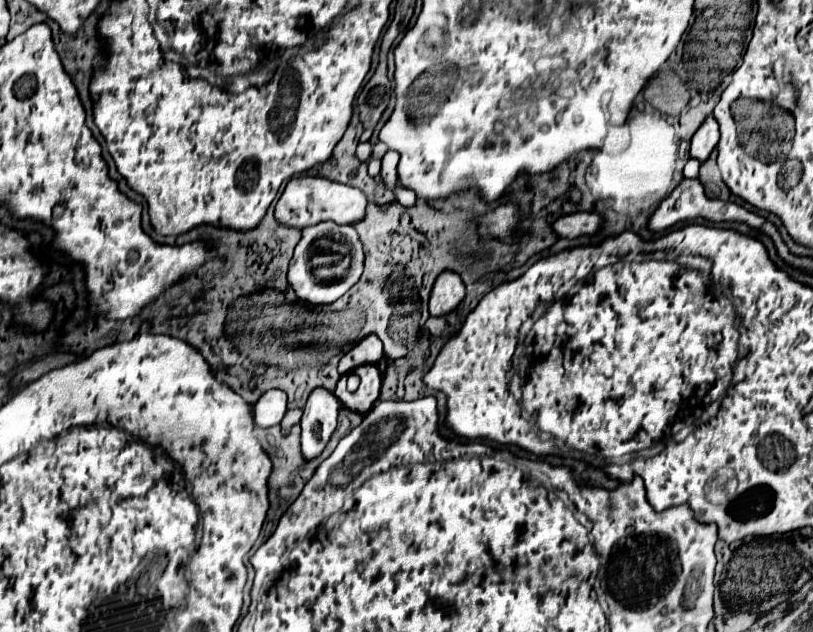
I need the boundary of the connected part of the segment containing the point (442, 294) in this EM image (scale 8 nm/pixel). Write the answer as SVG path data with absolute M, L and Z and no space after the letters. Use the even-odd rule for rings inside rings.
M447 272L439 274L433 290L431 290L431 298L429 298L429 312L433 316L441 316L451 312L465 296L465 284L459 278L459 274Z

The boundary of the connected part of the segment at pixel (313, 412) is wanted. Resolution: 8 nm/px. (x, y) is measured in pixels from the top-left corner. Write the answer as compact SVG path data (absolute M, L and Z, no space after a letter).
M315 388L309 394L301 418L301 452L307 460L319 456L337 426L339 400L325 388Z

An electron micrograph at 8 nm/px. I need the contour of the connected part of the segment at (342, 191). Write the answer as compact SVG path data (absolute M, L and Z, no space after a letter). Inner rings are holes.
M299 174L287 182L281 198L277 200L275 218L283 226L297 228L297 230L315 226L317 222L323 222L323 220L333 220L337 224L355 224L365 216L365 204L367 204L365 194L353 186L333 182L323 176Z

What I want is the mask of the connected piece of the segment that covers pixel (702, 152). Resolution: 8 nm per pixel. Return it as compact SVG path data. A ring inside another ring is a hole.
M707 116L691 140L691 156L705 162L719 142L719 126L713 116Z

